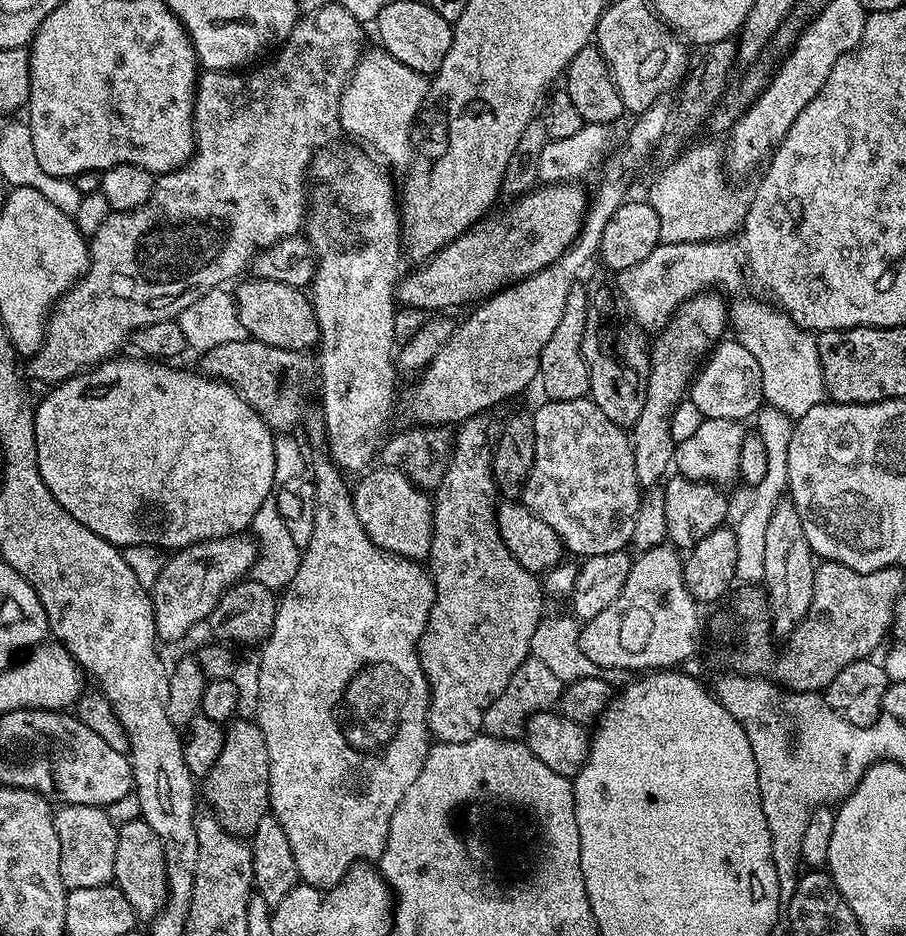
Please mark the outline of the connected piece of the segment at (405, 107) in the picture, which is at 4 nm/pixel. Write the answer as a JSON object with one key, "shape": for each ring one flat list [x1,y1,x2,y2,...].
{"shape":[[380,54,377,60,361,59,340,99,341,133,345,137,348,135,361,140,356,142,379,157,385,165,393,164,400,170,407,169,414,151,412,127,415,124,417,127,418,117,428,99,429,87,430,80,425,73,402,66,398,58]]}

